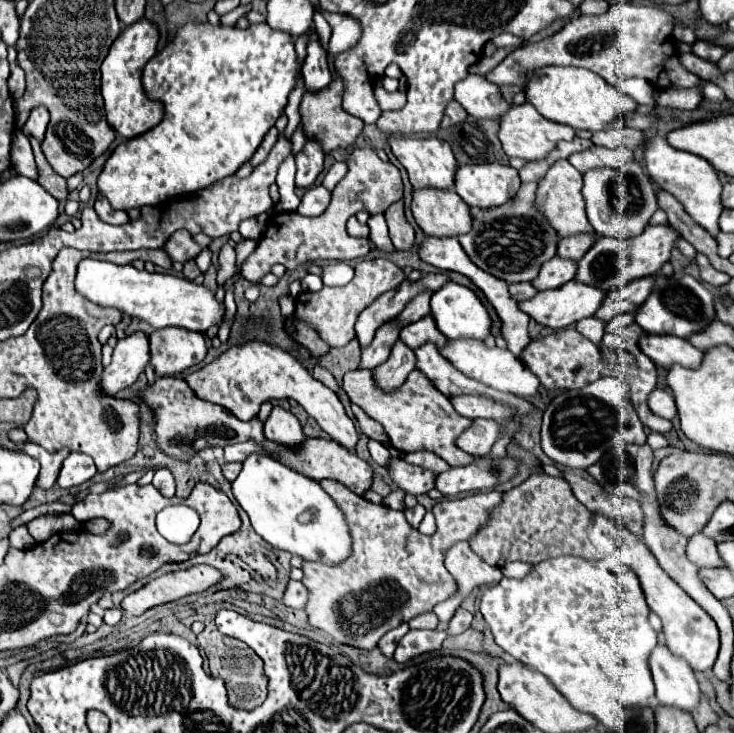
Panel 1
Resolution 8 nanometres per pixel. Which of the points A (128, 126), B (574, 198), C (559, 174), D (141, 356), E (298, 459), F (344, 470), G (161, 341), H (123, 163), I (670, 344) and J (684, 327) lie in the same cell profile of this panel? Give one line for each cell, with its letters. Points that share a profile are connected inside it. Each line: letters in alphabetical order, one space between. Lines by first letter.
A
B C
D
E F
G
H
I
J

